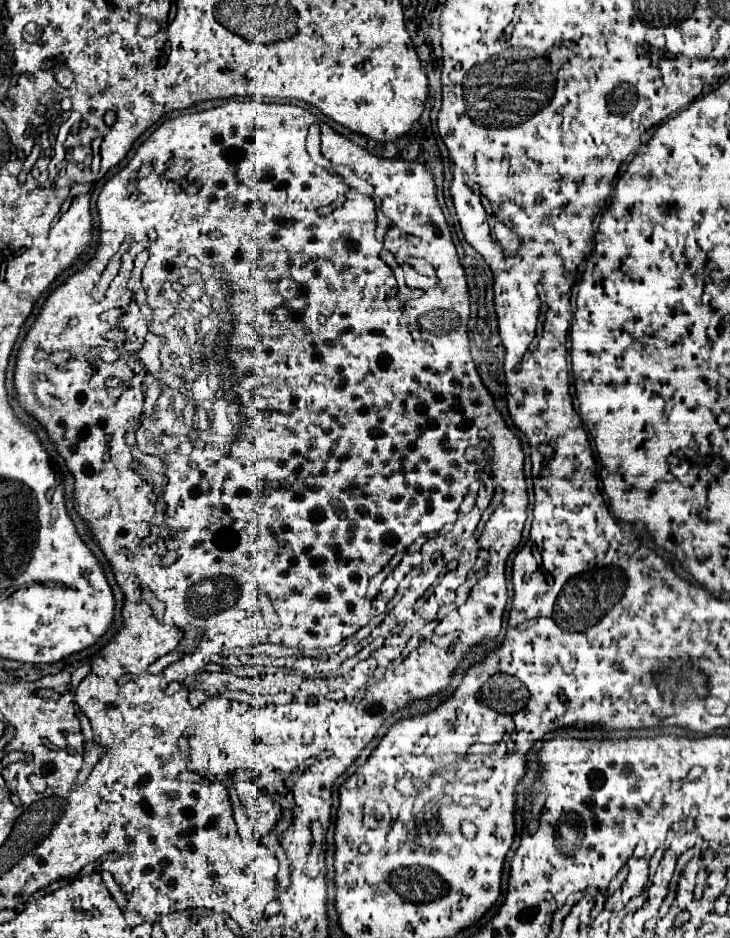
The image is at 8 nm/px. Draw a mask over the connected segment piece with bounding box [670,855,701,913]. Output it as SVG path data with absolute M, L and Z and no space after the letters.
M699 857L692 858L686 865L683 874L679 880L677 895L670 908L678 908L679 913L686 909L686 903L690 903L694 900L693 892L695 888L695 879L700 870Z

